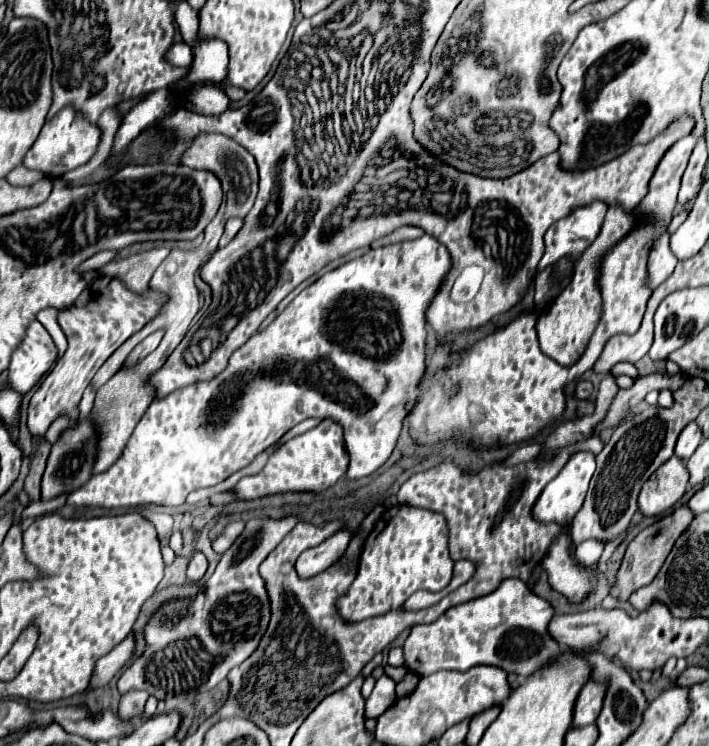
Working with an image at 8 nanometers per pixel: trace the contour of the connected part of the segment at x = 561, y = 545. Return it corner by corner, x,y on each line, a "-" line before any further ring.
566,532
556,538
542,564
548,572
550,586
564,594
570,602
580,602
590,594
592,582
588,580
588,574
582,572
570,558
570,540

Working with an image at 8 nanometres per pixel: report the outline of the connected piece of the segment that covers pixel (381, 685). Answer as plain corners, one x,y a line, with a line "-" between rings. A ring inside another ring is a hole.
384,674
366,700
366,718
378,718
388,706
392,706
392,702
396,702
396,682

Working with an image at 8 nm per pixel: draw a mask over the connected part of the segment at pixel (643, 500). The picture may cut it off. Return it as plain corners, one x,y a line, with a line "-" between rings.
672,456
664,462
642,486
638,496
638,508
644,516
658,516
672,508
686,492
688,470
686,462
678,456

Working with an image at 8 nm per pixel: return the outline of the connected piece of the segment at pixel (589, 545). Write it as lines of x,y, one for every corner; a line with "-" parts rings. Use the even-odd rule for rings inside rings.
586,540
586,542
582,542
582,544
576,548
576,558
578,558
586,568
590,568
590,566
594,566
594,564
600,560
602,550
604,550
604,544
602,544
602,542
598,542
598,540

